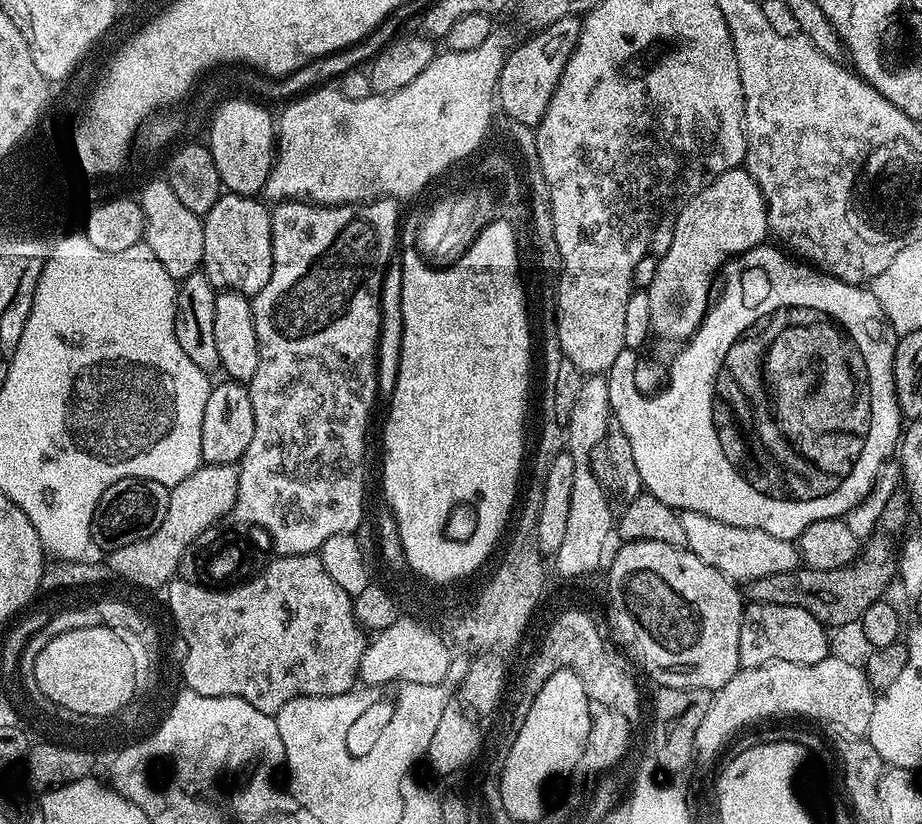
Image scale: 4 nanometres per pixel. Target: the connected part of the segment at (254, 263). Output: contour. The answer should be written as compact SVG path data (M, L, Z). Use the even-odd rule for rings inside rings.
M225 191L208 213L202 216L204 226L204 277L217 290L240 292L249 298L256 296L266 282L274 266L272 249L272 213L259 204L256 196L239 196Z

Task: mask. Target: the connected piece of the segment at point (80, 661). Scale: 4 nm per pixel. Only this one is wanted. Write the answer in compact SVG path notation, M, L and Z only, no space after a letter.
M86 626L86 630L70 630L66 634L58 634L38 654L38 662L34 662L34 678L44 695L56 697L60 703L82 712L108 712L127 700L132 690L134 652L127 639L119 631L105 627Z

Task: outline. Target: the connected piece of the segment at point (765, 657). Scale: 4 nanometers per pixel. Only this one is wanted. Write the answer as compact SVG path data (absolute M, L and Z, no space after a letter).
M749 603L742 618L742 634L738 638L740 663L745 668L757 668L775 660L813 664L830 655L829 629L814 614L806 614L798 606L774 606Z

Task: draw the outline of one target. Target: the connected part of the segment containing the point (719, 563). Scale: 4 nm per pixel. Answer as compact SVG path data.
M680 512L682 531L686 533L688 551L698 554L702 562L714 566L733 582L751 582L766 578L766 574L782 574L786 570L801 567L799 547L791 540L774 538L757 528L739 528L718 522L706 514Z

